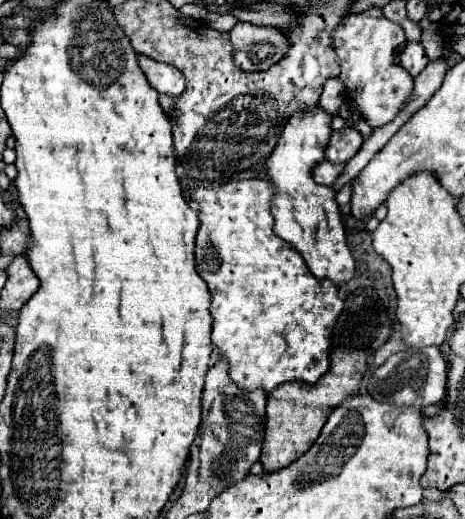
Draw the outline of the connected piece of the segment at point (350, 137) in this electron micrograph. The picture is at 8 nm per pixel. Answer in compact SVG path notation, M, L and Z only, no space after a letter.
M345 127L341 131L333 131L329 145L327 145L327 161L331 163L347 163L363 145L363 135L353 129L353 127Z

